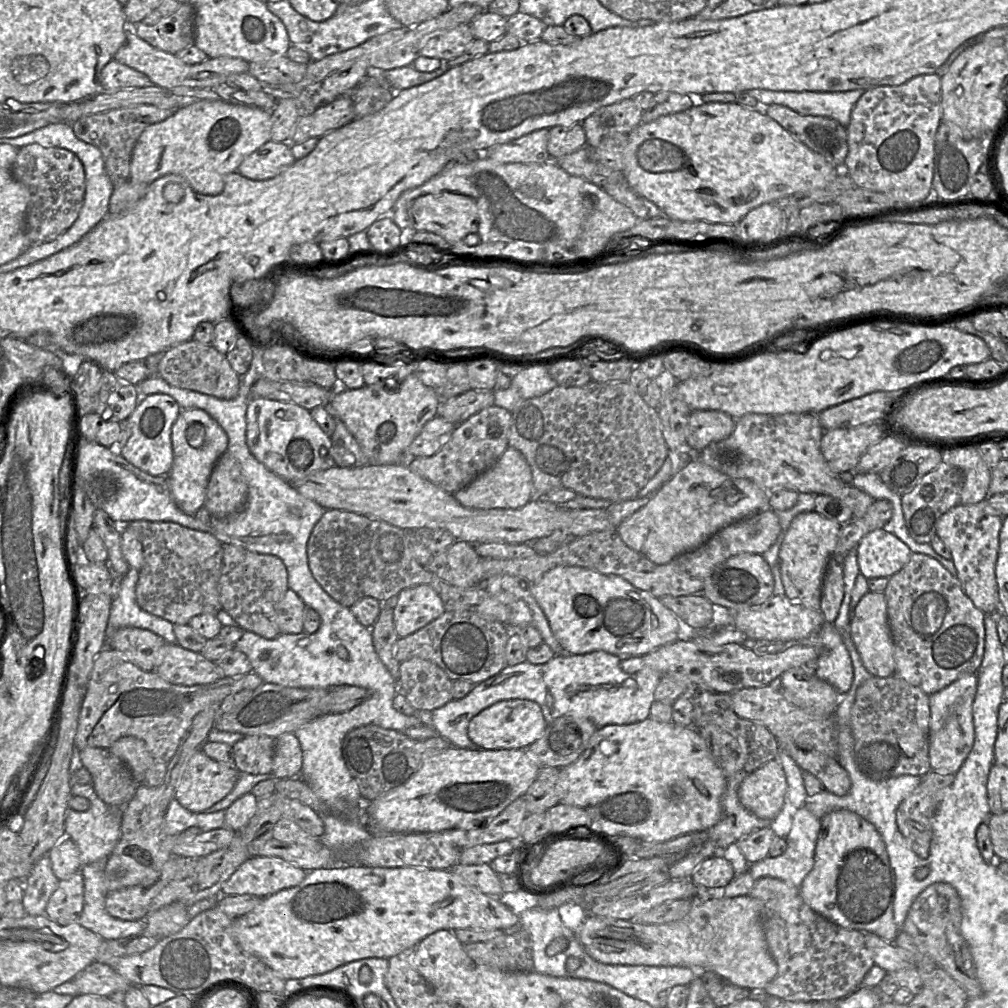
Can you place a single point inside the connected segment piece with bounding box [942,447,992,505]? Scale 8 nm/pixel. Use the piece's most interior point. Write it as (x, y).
(977, 474)

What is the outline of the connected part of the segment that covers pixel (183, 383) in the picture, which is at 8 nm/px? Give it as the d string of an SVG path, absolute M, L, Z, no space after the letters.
M194 339L166 350L161 355L157 366L157 375L174 387L226 400L237 396L241 380L240 375L232 369L224 354L218 352L211 344L204 344Z

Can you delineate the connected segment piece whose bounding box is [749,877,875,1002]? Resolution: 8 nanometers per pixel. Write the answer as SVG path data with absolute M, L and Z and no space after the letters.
M773 877L755 882L749 896L763 904L762 924L771 955L778 966L776 977L761 993L787 1001L839 1000L858 990L868 971L875 965L866 946L864 932L842 928L813 911L804 901L799 888Z

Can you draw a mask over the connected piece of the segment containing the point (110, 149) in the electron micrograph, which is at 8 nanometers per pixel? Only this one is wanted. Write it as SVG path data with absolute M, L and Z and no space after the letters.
M138 105L88 115L71 125L78 139L97 147L101 151L105 163L105 170L113 186L116 187L129 180L132 151L141 133L148 126L164 121L174 111L161 109L154 105Z

